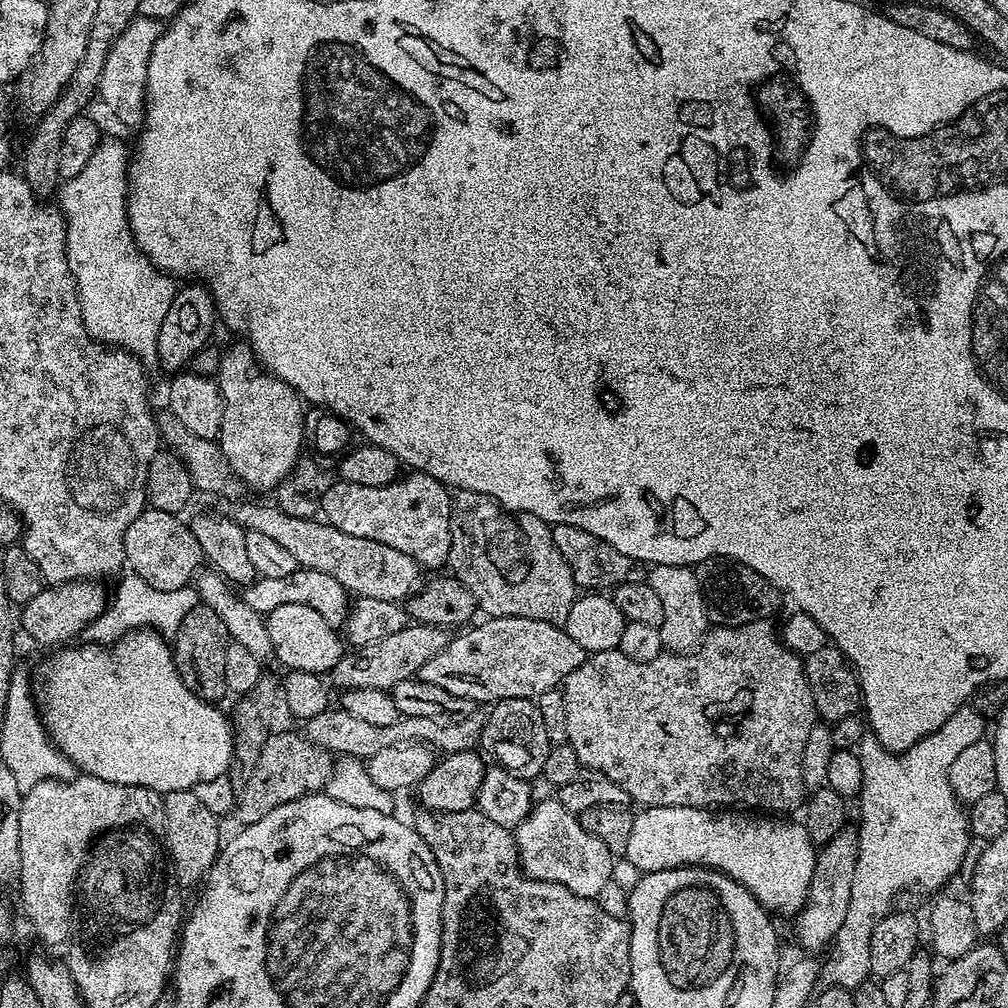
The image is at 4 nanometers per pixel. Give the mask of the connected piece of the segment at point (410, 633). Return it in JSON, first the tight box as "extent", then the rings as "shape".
{"extent":[331,623,450,692],"shape":[[[409,623],[396,634],[389,634],[386,638],[381,638],[372,644],[345,651],[338,666],[334,666],[331,670],[331,687],[336,690],[357,688],[387,692],[394,686],[398,686],[398,682],[406,682],[419,674],[422,666],[426,666],[426,662],[430,662],[430,658],[434,658],[438,650],[448,645],[449,639],[450,632],[447,627]]]}

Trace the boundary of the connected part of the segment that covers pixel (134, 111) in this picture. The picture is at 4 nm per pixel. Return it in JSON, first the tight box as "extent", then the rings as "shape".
{"extent":[98,15,162,130],"shape":[[[137,15],[131,20],[109,48],[105,65],[102,67],[98,96],[104,104],[125,124],[133,130],[139,129],[144,122],[144,91],[148,81],[148,63],[154,50],[154,42],[162,34],[161,21],[149,16]]]}

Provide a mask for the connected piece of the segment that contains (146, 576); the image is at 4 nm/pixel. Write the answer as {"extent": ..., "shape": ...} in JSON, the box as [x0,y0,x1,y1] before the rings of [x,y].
{"extent":[124,506,205,592],"shape":[[[148,506],[124,531],[124,559],[131,575],[142,578],[142,582],[150,582],[154,590],[169,592],[189,587],[205,563],[204,552],[198,546],[191,527],[180,519],[177,513]]]}

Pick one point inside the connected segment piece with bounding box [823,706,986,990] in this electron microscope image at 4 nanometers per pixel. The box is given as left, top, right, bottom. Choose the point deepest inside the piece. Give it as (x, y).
(913, 829)

